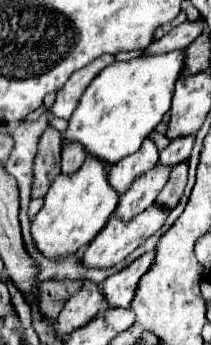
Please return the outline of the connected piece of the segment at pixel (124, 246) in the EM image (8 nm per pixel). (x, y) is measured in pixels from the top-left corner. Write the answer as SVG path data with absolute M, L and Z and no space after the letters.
M154 202L154 206L146 208L142 214L138 214L136 218L132 218L130 222L118 218L116 214L108 220L108 224L100 230L100 234L86 246L84 254L82 254L82 262L84 266L90 266L90 268L108 268L108 266L114 266L118 262L122 262L130 252L134 252L144 240L148 240L156 230L160 230L160 226L166 222L170 210L162 210L162 206L158 206Z

